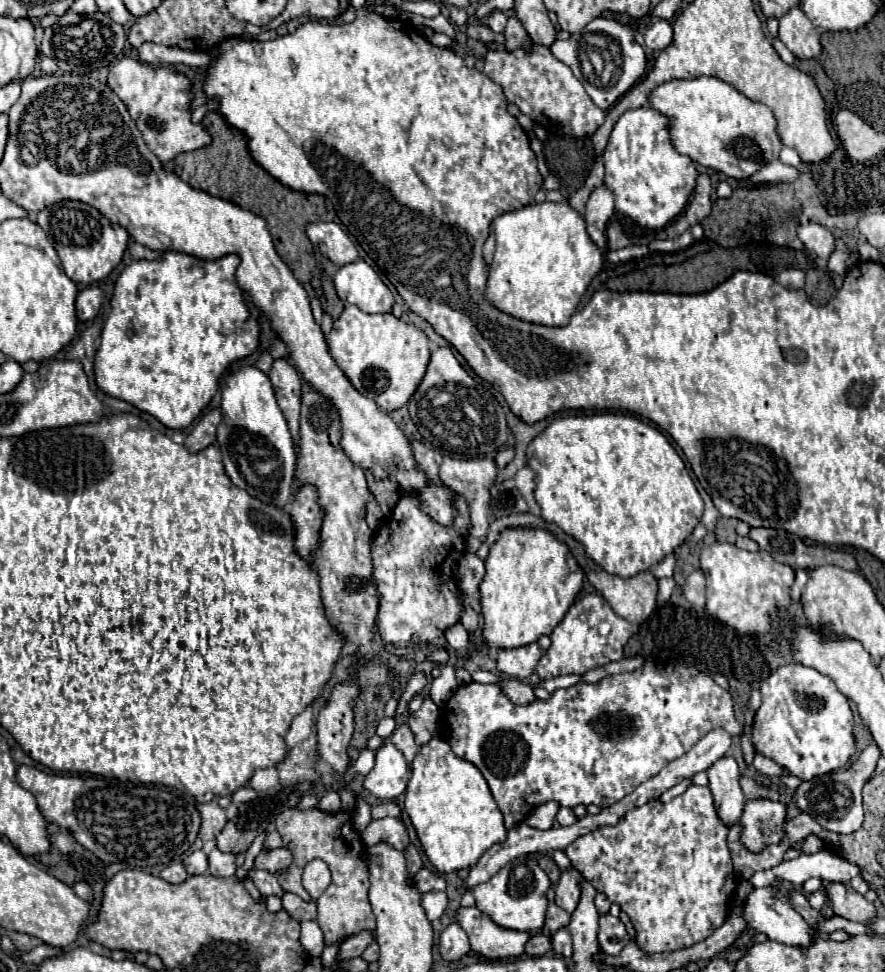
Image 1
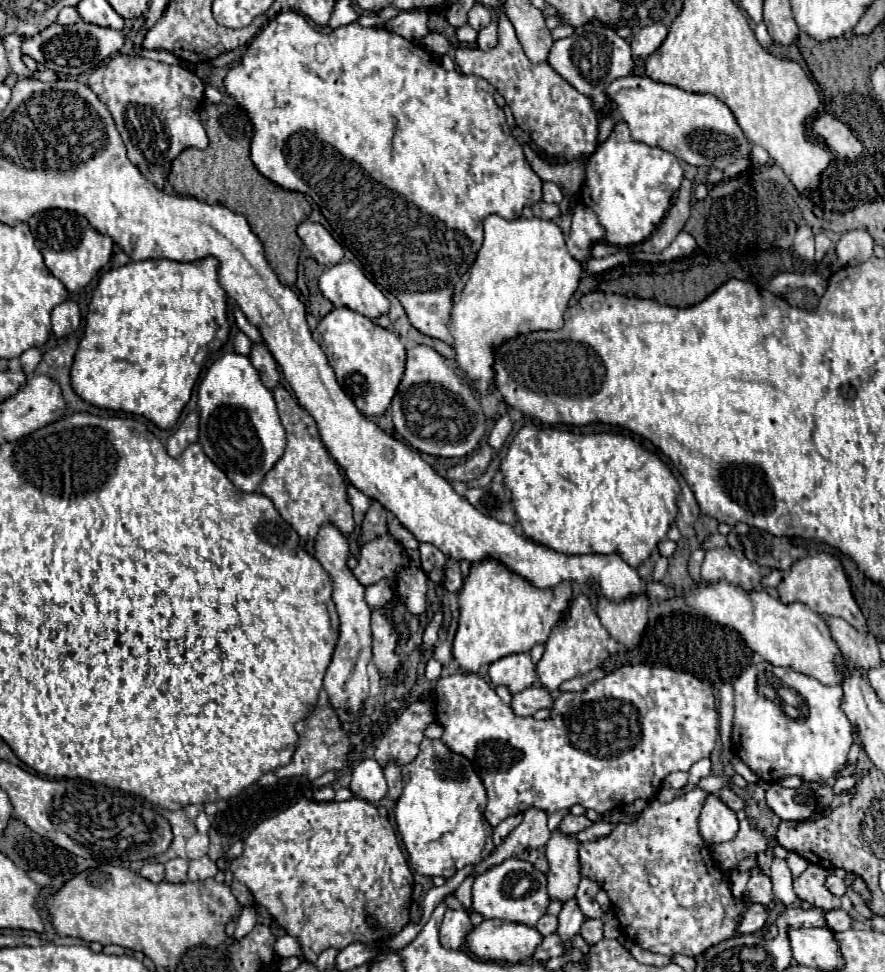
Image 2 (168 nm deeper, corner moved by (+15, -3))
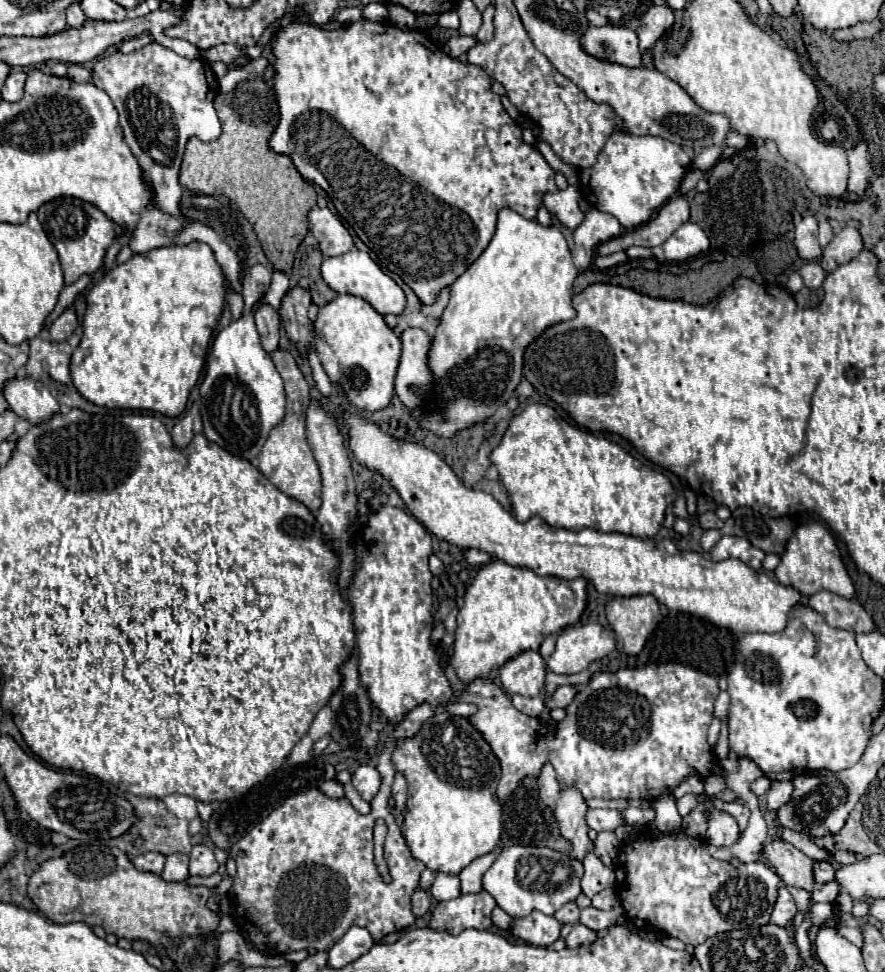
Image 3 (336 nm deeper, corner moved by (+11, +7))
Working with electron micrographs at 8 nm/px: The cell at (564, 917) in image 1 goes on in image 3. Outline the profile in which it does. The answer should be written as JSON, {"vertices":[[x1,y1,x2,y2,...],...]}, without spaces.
{"vertices":[[566,903,562,909,558,909,554,913,554,917,560,921,560,923,578,923,578,917,580,917,580,909,576,907,576,903]]}

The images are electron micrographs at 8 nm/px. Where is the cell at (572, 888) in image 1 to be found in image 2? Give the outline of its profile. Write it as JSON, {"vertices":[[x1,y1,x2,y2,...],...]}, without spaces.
{"vertices":[[560,829,552,831,550,841,546,843,546,857,550,863,548,895,556,901,568,901,576,895,580,883,578,847,580,843]]}

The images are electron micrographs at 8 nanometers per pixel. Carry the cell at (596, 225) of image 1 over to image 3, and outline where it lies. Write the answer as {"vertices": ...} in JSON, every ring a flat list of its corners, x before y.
{"vertices":[[590,209,584,215,584,221,574,231,574,263,578,269,586,269,596,253,596,247,612,237,622,233,620,223,610,213,602,213,598,209]]}

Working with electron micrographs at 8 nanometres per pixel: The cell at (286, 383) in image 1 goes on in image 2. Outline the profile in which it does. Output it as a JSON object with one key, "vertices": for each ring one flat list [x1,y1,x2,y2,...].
{"vertices":[[254,343,252,345,250,361,260,371,260,377,264,381,264,385,268,389,274,389,280,381,280,375,278,375,278,369,276,369,276,359,272,357,272,353,268,351,268,347,264,343]]}

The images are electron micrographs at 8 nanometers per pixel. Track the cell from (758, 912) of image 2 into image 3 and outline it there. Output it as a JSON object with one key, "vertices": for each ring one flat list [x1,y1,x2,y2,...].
{"vertices":[[784,885,778,889,778,899,774,903,774,909,772,909,772,915,770,915,770,921,774,925,788,925,792,921,792,917,798,913,796,905,794,905,794,899,792,895,784,889]]}

